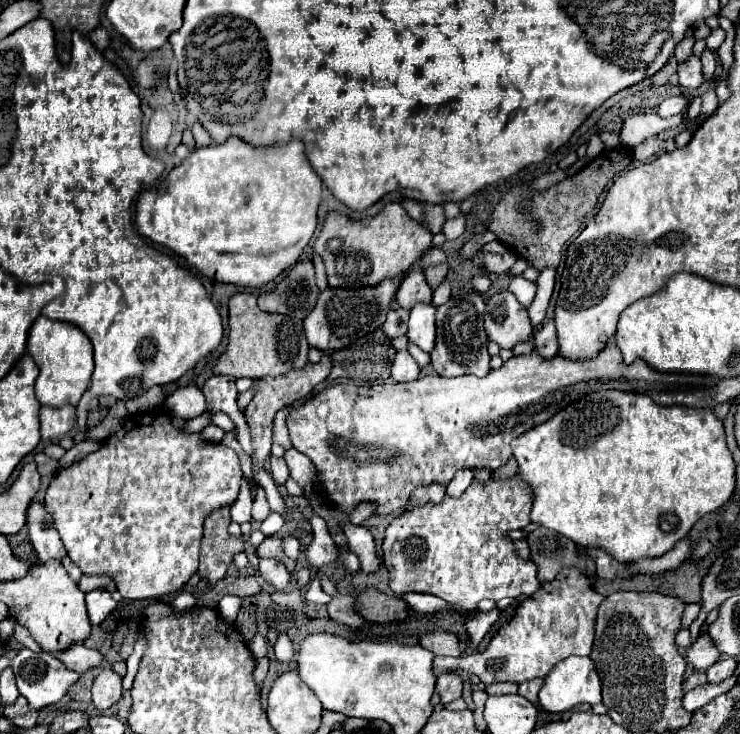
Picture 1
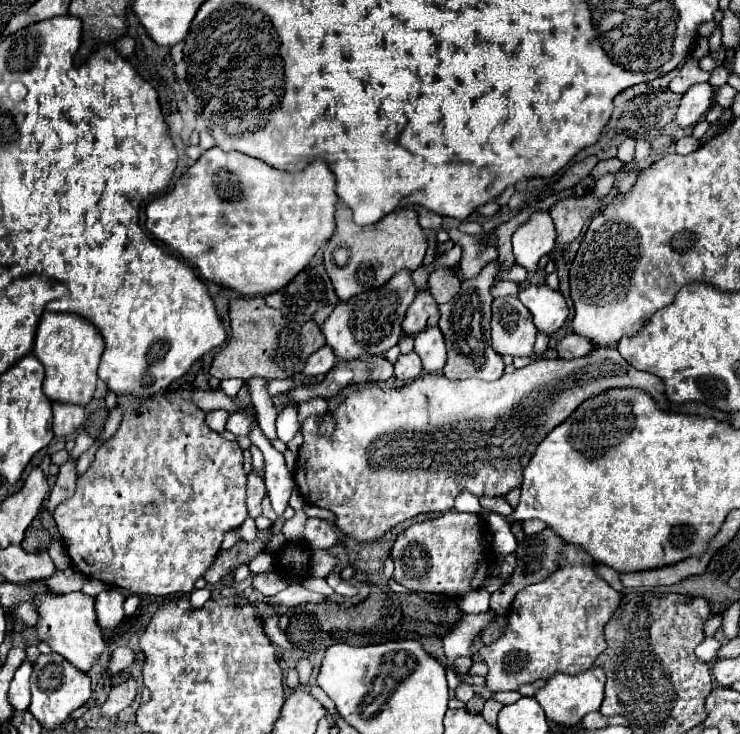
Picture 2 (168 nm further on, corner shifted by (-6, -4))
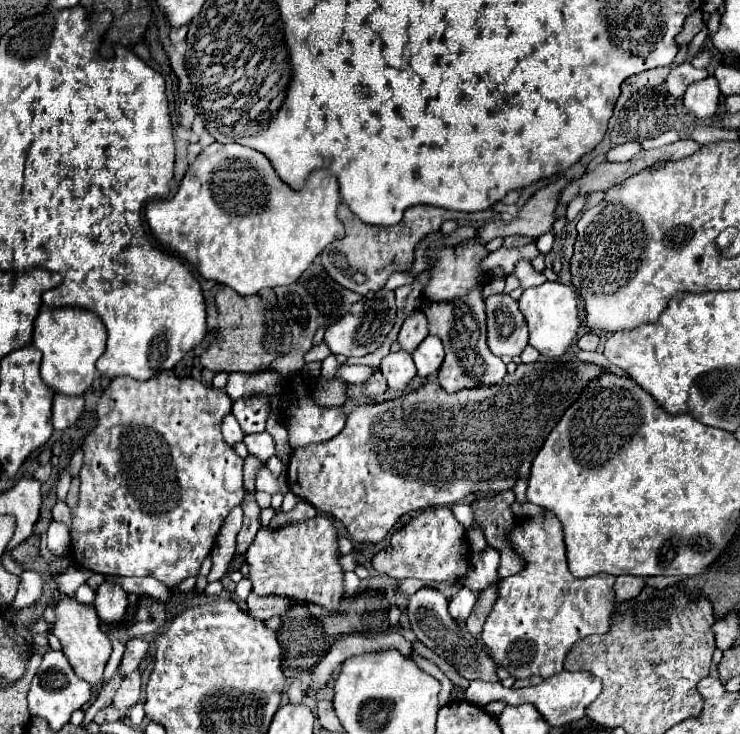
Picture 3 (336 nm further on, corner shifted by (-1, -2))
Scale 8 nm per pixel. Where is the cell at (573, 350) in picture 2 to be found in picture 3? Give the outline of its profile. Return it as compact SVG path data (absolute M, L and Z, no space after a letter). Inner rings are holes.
M587 333L587 335L583 335L579 341L577 341L577 347L581 349L581 351L595 351L597 349L597 345L599 345L599 333Z

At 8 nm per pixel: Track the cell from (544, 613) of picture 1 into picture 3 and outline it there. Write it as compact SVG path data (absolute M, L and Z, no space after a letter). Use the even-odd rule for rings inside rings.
M549 511L543 517L517 521L517 527L511 533L511 545L521 553L525 551L525 569L519 575L501 581L497 601L483 625L481 639L485 643L485 651L493 657L493 661L499 667L505 667L513 679L527 679L531 675L551 677L563 671L565 657L577 641L589 635L603 635L609 631L611 613L615 609L615 577L607 573L585 579L573 577L567 567L561 523Z

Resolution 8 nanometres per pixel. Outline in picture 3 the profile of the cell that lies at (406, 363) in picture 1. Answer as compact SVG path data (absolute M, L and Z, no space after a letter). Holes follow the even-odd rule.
M397 351L397 353L389 353L387 357L383 357L381 367L379 367L387 379L387 385L395 391L401 391L407 387L407 383L415 377L415 365L413 359L407 351Z

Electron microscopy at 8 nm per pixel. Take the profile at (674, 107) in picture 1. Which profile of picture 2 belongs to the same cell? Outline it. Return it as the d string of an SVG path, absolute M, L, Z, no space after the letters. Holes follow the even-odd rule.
M698 83L692 85L680 101L678 113L676 113L676 121L680 127L694 127L712 107L712 95L714 95L714 87L710 83Z

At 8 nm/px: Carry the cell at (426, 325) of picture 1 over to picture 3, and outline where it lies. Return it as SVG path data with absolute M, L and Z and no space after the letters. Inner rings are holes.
M425 337L419 347L413 351L413 361L417 365L417 375L419 377L429 377L435 371L439 371L443 363L443 345L439 337Z

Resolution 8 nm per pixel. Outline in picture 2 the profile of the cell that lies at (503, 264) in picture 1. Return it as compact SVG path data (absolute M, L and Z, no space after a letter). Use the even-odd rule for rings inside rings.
M514 265L510 271L500 271L496 275L499 280L514 281L514 283L524 283L526 281L526 269L520 267L520 265Z

